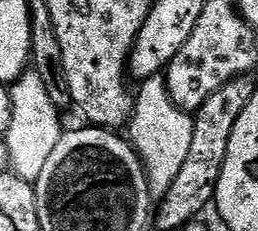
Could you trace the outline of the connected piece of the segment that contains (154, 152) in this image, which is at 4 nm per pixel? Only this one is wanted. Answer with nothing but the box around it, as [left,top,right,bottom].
[128,74,194,202]

